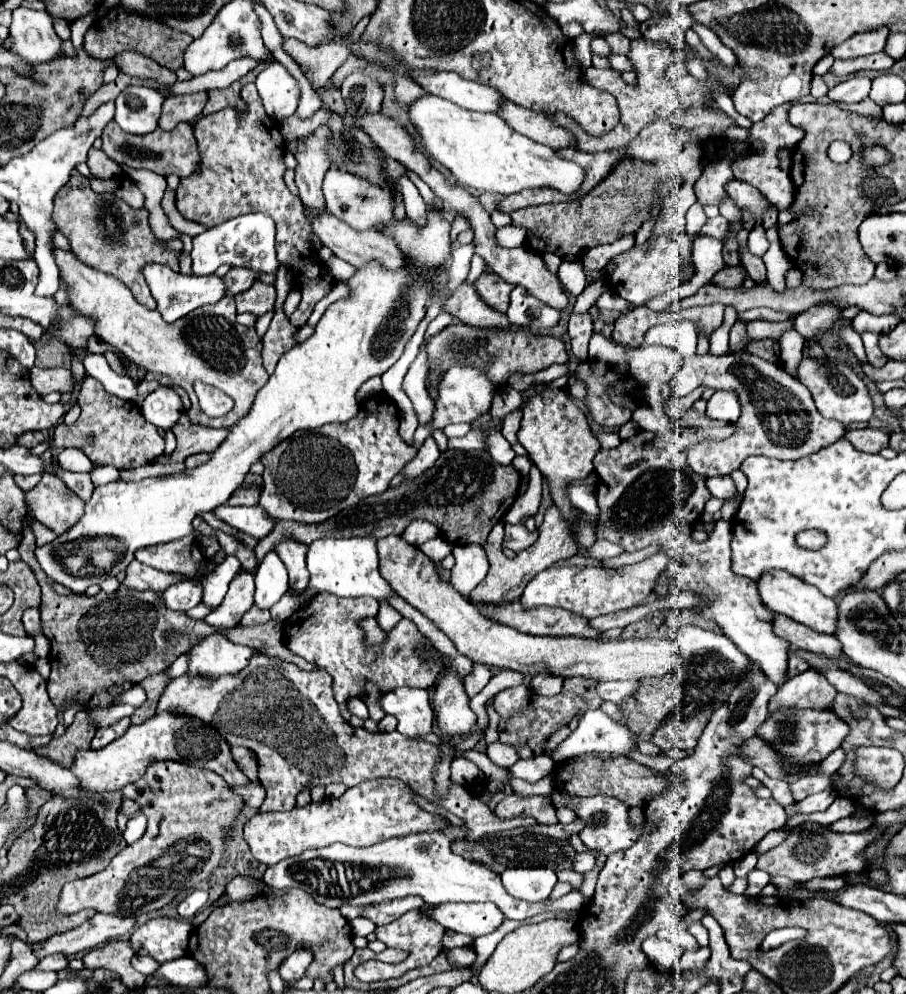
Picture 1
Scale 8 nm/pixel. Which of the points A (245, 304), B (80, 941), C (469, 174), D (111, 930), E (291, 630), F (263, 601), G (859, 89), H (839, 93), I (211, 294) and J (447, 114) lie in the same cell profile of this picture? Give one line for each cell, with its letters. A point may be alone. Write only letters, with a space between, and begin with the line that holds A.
A
B D
C J
E
F
G H
I

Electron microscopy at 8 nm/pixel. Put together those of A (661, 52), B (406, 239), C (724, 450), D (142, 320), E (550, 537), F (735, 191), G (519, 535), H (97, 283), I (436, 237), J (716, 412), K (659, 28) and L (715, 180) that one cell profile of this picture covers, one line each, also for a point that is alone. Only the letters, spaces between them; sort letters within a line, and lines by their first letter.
A
B I
C
D H
E
F
G
J
K
L

